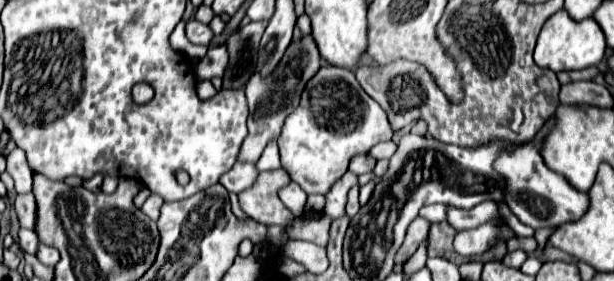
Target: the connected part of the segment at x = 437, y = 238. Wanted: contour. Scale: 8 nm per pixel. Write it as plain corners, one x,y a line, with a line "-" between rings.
445,221
433,223
429,231
429,249
427,249
429,257
443,257
459,263
461,255
453,251
453,237
455,237
455,229
449,223

